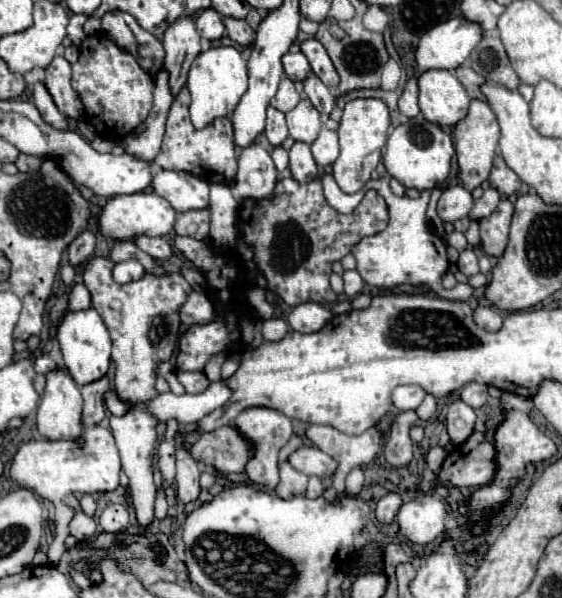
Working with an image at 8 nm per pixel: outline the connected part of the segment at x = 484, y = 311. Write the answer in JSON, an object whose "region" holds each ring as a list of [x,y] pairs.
{"region":[[[479,306],[479,308],[475,310],[473,318],[475,318],[475,324],[477,324],[479,328],[489,330],[489,332],[499,330],[499,328],[501,328],[501,322],[503,322],[503,318],[501,318],[497,312],[493,312],[491,308],[487,308],[487,306]]]}

